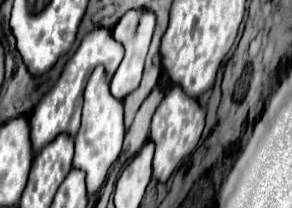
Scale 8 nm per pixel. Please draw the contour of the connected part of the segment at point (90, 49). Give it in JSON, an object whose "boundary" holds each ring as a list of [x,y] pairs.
{"boundary":[[[96,27],[82,39],[78,51],[66,63],[66,67],[64,67],[60,79],[56,81],[56,85],[40,99],[40,103],[34,107],[34,111],[30,115],[30,139],[32,139],[34,153],[38,153],[50,141],[54,141],[54,137],[58,133],[76,135],[76,131],[80,127],[82,93],[84,93],[84,87],[86,87],[86,81],[88,81],[90,73],[94,71],[96,65],[104,65],[106,73],[112,77],[114,71],[118,69],[122,57],[124,57],[124,47],[120,43],[116,43],[116,39],[112,39],[110,29]]]}

